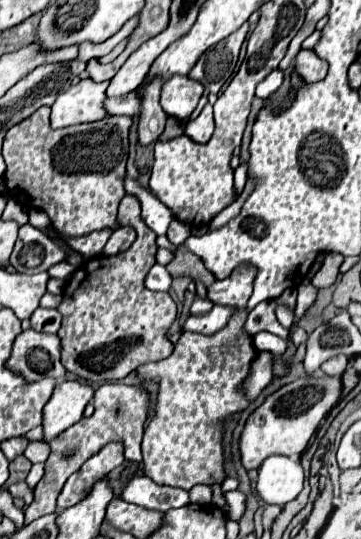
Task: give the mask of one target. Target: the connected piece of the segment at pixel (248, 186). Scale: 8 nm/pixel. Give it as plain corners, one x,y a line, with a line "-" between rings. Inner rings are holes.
247,177
247,181
244,187
242,194
238,197
234,203
226,207
221,213
219,213
208,225
208,232
213,231
214,229
218,229
225,224
227,224
231,219
236,217
244,202
252,193
255,184
255,179
252,177

